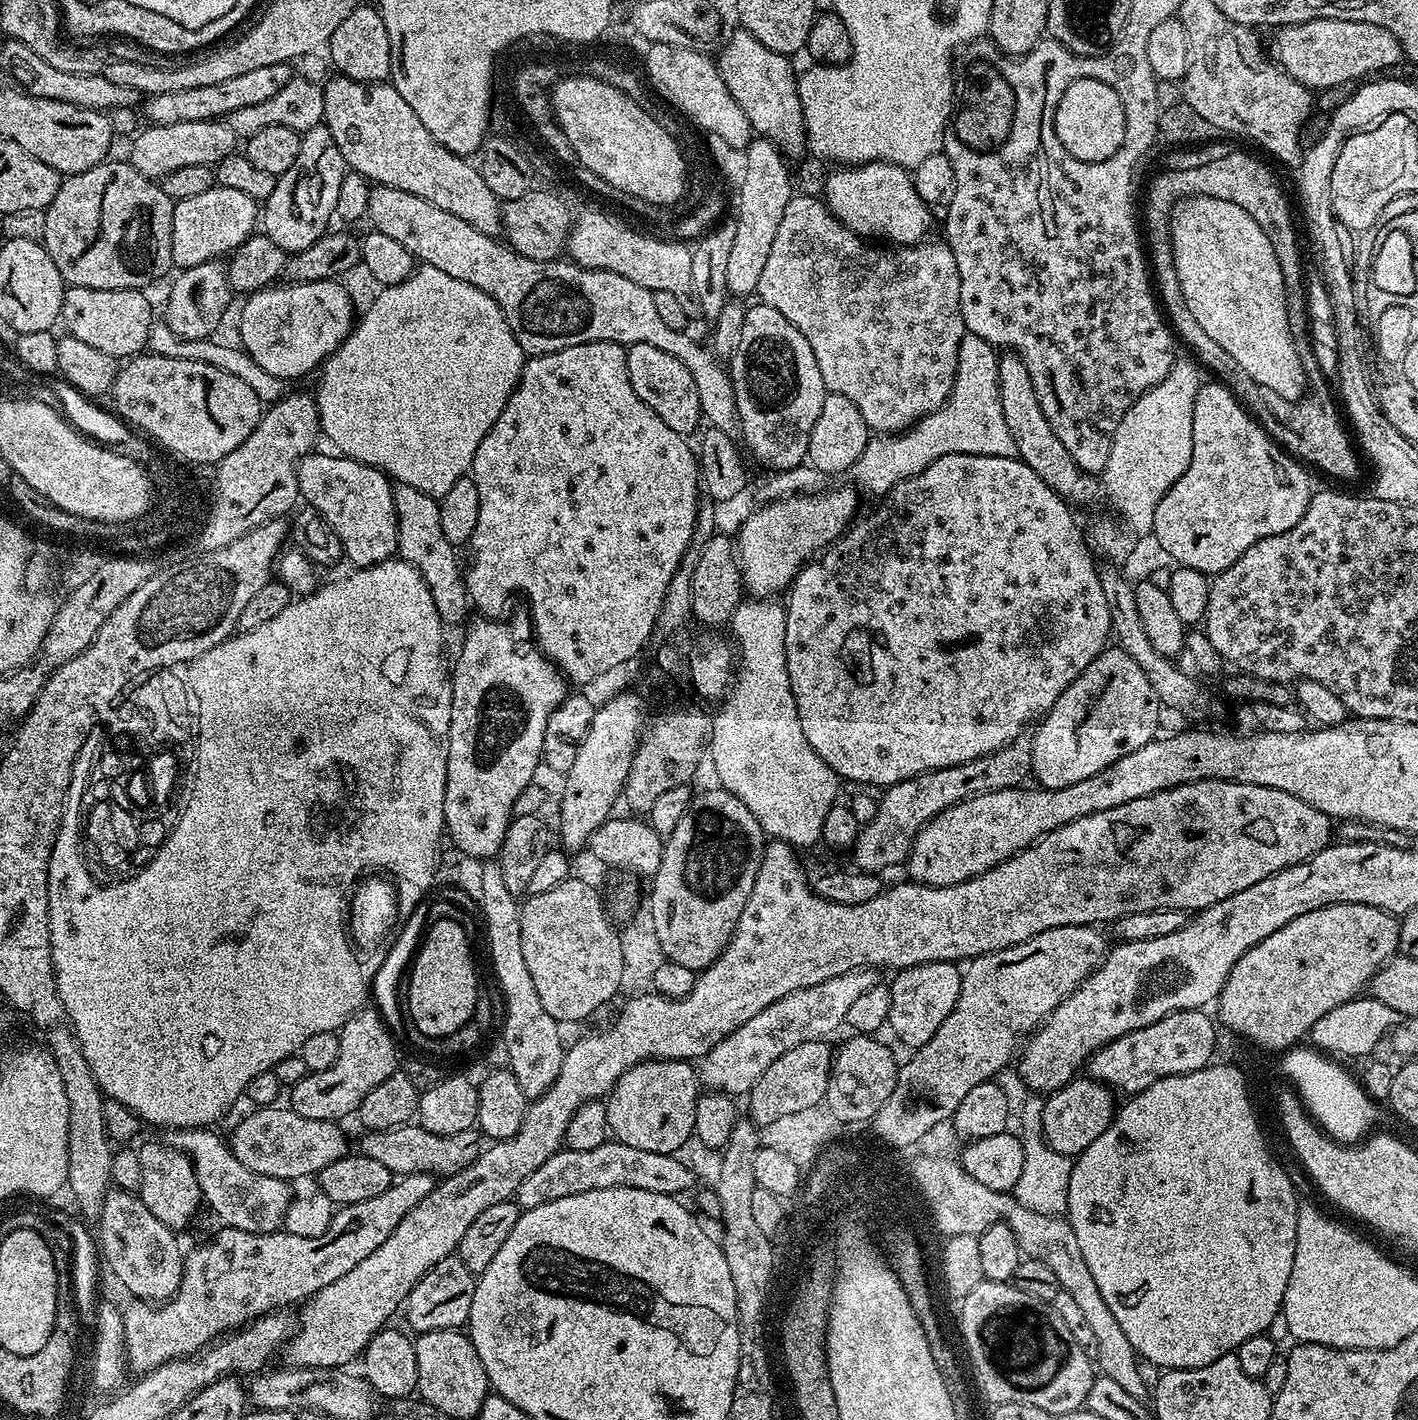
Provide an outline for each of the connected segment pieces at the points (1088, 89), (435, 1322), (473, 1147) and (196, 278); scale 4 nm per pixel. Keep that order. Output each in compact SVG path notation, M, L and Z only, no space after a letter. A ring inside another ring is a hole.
M1076 79L1066 88L1055 110L1055 134L1074 158L1100 162L1110 158L1125 137L1125 106L1112 86L1097 79Z
M459 1255L442 1258L442 1262L435 1264L418 1281L414 1290L410 1290L407 1300L404 1301L402 1316L408 1319L407 1327L416 1334L443 1328L463 1329L468 1322L470 1302L474 1302L475 1289L476 1276L468 1269L466 1262L460 1260Z
M413 1122L390 1130L365 1131L363 1135L358 1148L359 1155L374 1158L374 1162L386 1166L386 1170L390 1170L396 1178L410 1174L426 1174L433 1178L453 1176L471 1166L482 1151L482 1143L480 1144L482 1136L476 1130L443 1136L430 1134L430 1130L421 1128L419 1123Z
M220 260L202 262L202 266L190 266L175 273L176 281L168 292L168 301L164 304L162 323L170 326L178 340L207 340L212 331L224 320L228 312L228 303L234 299L234 293L228 284L228 269Z

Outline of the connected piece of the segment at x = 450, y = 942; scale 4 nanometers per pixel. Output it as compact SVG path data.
M457 921L434 922L427 926L416 959L406 977L406 1016L424 1035L453 1034L476 1014L476 964L468 945L469 929Z

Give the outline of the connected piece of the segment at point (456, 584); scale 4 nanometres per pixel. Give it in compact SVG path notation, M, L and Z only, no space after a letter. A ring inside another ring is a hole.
M396 484L392 489L392 497L398 526L396 551L399 559L405 560L418 570L418 574L422 574L430 590L430 598L434 598L434 606L438 606L440 621L446 626L460 623L463 625L469 619L468 590L462 579L462 564L460 568L459 562L456 561L457 549L442 530L439 499L405 484Z

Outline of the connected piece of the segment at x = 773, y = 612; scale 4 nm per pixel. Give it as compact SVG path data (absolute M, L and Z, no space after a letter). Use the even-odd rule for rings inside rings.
M744 598L741 599L740 605L734 610L730 621L730 629L732 628L731 639L734 641L734 679L723 697L721 706L712 716L712 742L710 745L710 764L712 760L712 768L716 771L719 787L726 789L730 794L734 794L734 798L738 798L738 802L742 802L746 806L746 810L750 810L750 814L754 814L754 818L758 818L758 822L762 826L765 837L773 840L781 840L792 845L797 850L808 848L812 843L817 843L822 834L822 822L826 820L826 814L830 812L832 807L838 802L836 796L842 787L842 781L836 775L836 771L830 766L826 766L826 762L822 762L822 758L818 758L818 754L810 746L810 742L806 742L806 734L802 734L802 722L798 722L798 706L794 706L794 692L790 690L790 676L786 674L786 654L784 647L786 646L786 614L784 613L784 604L776 601L776 598Z

